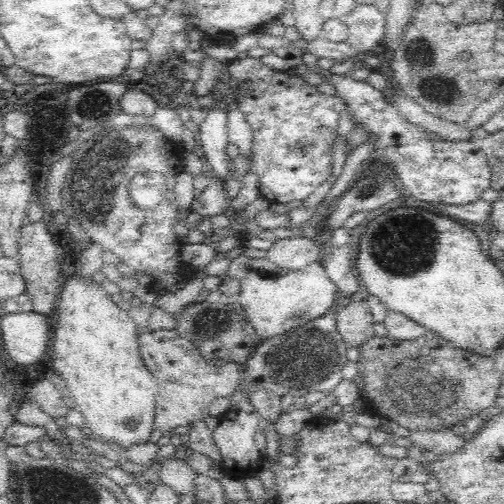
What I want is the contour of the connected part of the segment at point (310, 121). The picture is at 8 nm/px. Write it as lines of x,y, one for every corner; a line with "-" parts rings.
256,58
235,59
227,63
227,68
228,75
234,80
236,107
246,118
252,130
249,172
258,179
262,198
284,205
295,200
306,201
332,176
335,145
339,140
338,120
340,120
344,101
340,97
322,94
297,74
290,76
290,72
277,72
266,68

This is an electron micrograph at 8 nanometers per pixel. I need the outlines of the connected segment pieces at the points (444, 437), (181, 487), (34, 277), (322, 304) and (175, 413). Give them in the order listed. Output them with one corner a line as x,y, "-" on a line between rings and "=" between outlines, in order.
454,428
411,430
407,438
413,444
431,450
436,455
443,452
457,451
458,448
463,447
465,441
458,434
458,429
=
168,456
159,458
158,463
160,482
178,493
186,494
193,491
194,480
198,477
198,473
191,467
189,461
=
41,219
38,222
26,222
21,228
18,238
19,272
24,275
26,281
26,294
32,299
33,311
51,315
56,310
54,304
58,302
62,284
60,284
60,263
65,253
56,245
52,237
54,228
48,221
=
242,254
231,260
227,276
238,281
242,292
236,298
254,328
253,336
260,343
284,335
294,328
304,327
311,320
316,320
328,312
339,299
339,292
330,282
324,265
316,261
302,270
282,270
275,268
268,259
250,259
=
141,330
138,342
143,362
158,379
156,426
151,442
157,443
166,434
174,435
180,426
205,421
211,416
209,408
214,402
230,396
245,380
247,364
230,362
220,368
210,366
196,346
174,330

